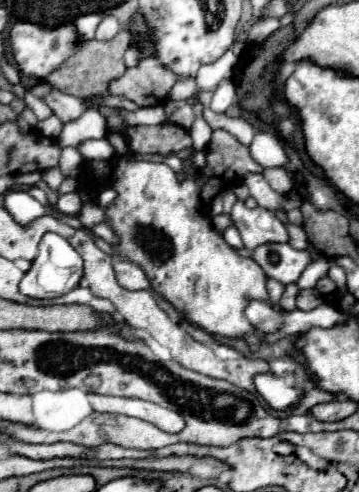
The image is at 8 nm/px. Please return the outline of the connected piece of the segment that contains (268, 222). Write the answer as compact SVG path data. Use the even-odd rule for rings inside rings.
M241 200L233 204L231 218L237 230L241 230L241 238L245 242L247 250L255 250L259 244L269 242L287 242L287 228L281 218L277 218L277 212L265 210L265 208L253 208L249 210Z

